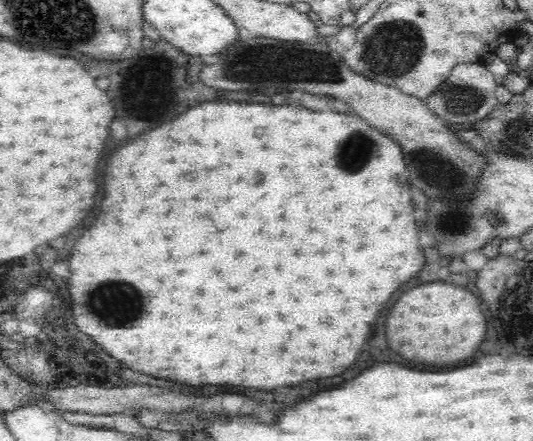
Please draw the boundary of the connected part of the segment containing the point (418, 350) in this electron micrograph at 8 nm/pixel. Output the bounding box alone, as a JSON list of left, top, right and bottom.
[384,282,486,366]

